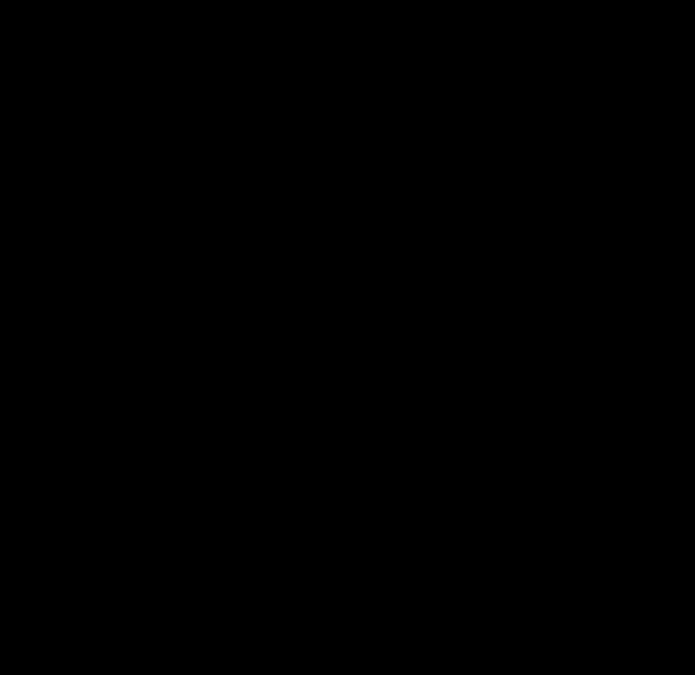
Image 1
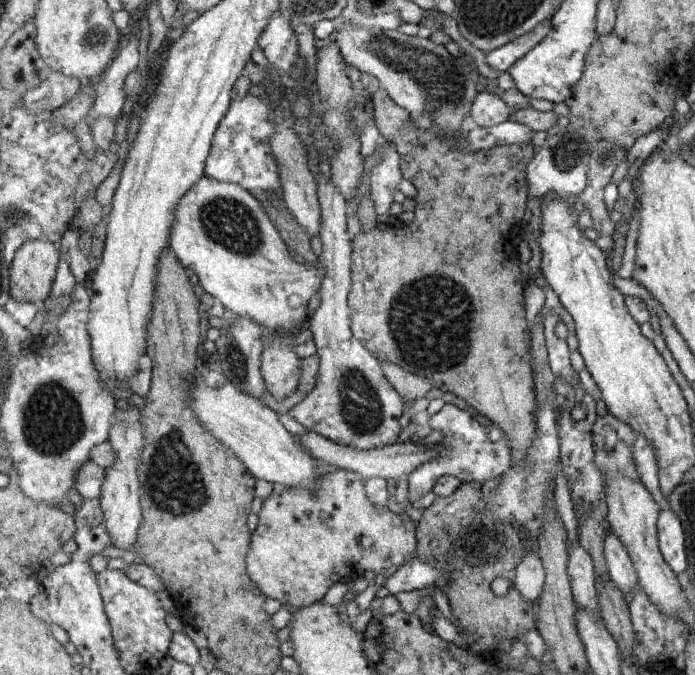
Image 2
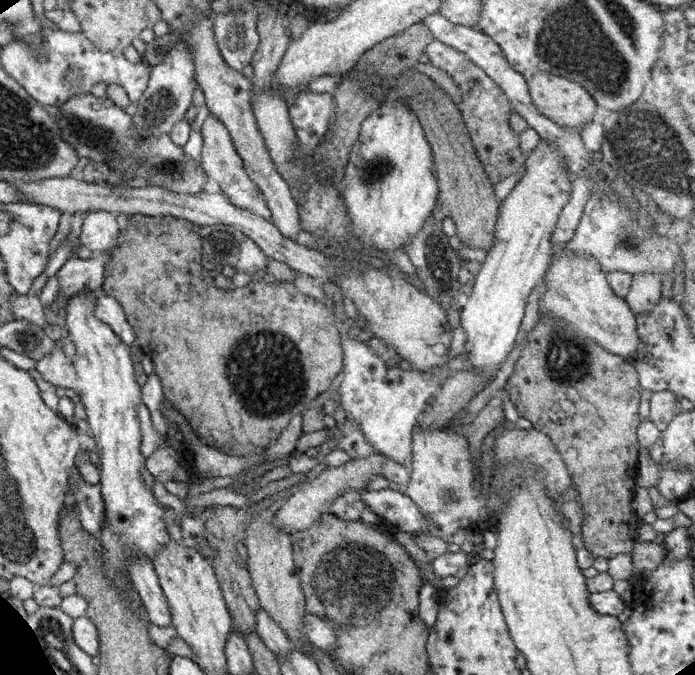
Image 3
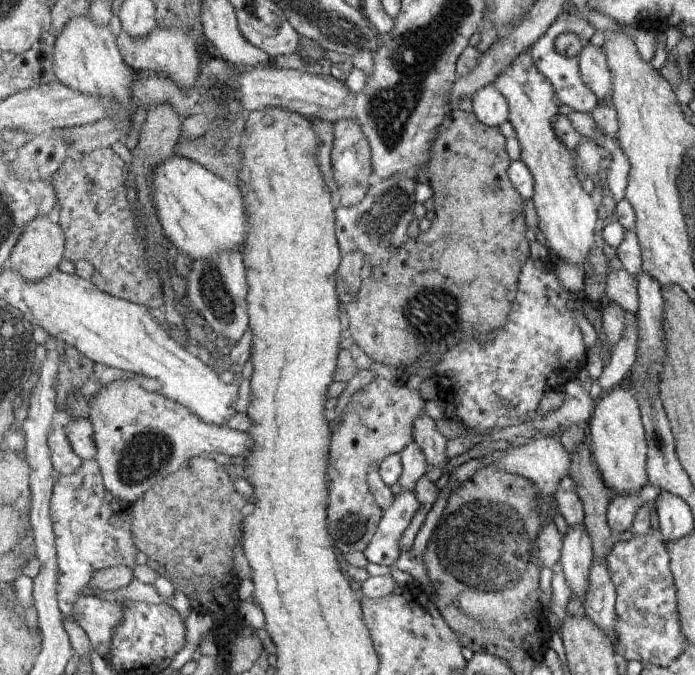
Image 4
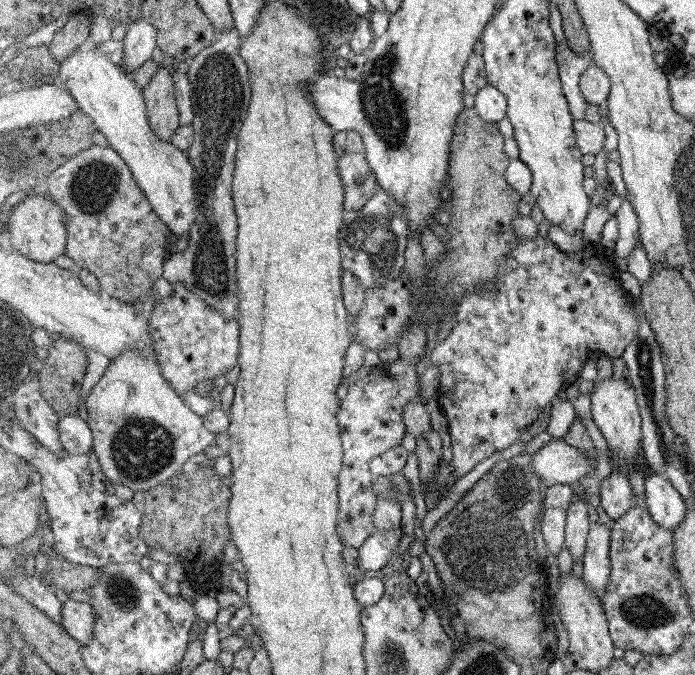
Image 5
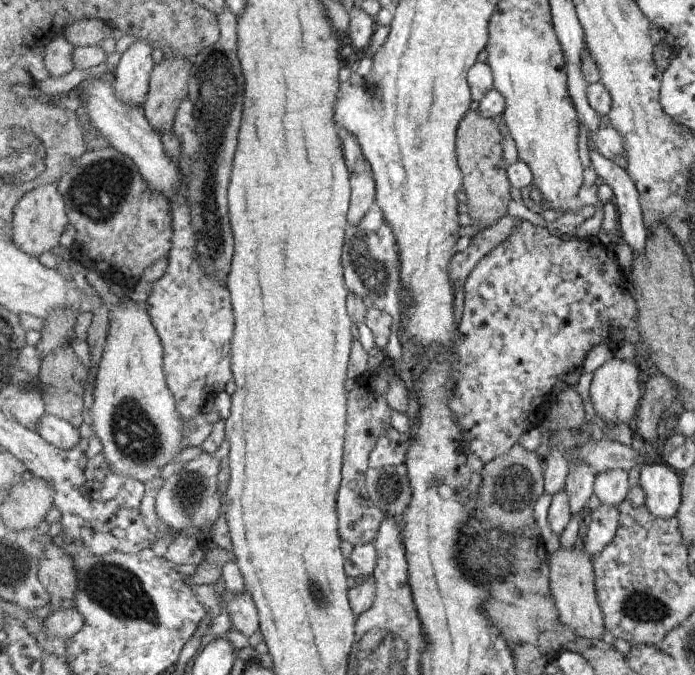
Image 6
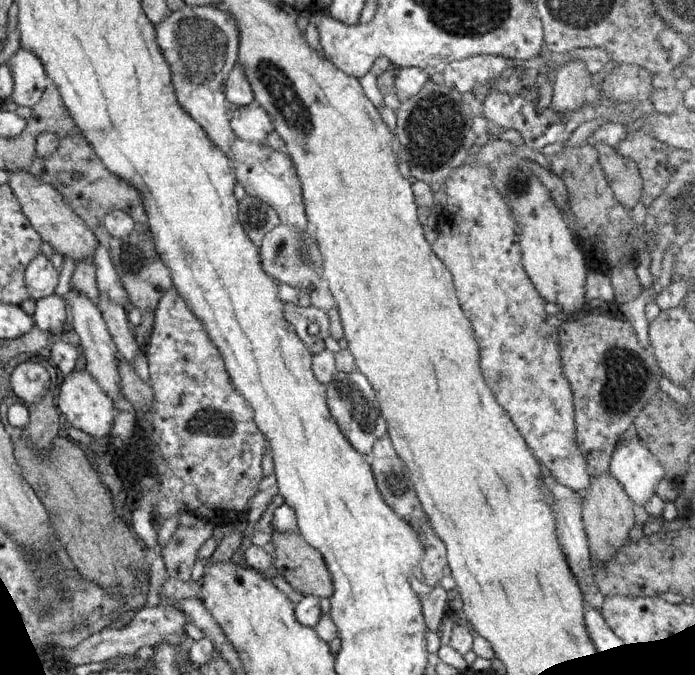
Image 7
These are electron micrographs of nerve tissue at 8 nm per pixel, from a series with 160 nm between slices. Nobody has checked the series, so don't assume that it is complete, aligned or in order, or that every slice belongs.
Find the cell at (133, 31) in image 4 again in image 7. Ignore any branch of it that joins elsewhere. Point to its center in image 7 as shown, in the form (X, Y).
(633, 466)

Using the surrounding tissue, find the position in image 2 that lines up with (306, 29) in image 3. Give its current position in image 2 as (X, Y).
(205, 61)

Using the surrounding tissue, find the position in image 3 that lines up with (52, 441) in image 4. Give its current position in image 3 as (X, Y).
(648, 254)

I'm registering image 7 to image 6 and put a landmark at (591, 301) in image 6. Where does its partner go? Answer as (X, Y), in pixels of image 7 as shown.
(137, 466)

